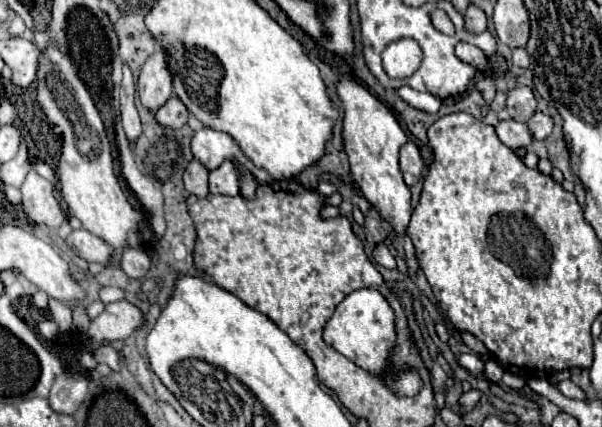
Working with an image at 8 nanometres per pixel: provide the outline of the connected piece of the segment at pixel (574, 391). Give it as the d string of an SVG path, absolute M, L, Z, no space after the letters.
M569 379L557 381L557 383L555 383L555 389L561 391L561 393L563 393L565 397L569 397L569 399L585 399L585 393L583 393L575 383L571 383Z

